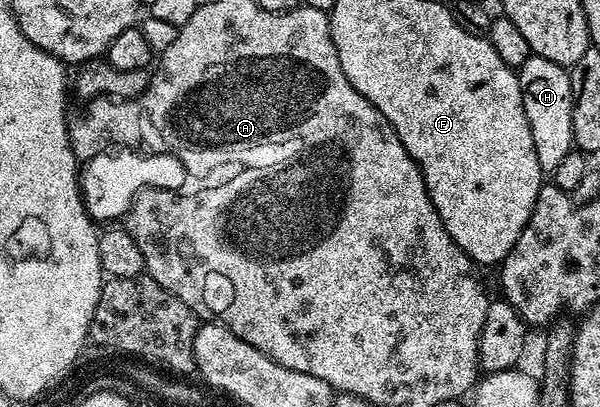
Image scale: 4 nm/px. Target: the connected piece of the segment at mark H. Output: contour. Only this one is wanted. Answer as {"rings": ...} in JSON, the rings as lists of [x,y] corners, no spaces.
{"rings":[[[531,56],[529,60],[517,71],[520,92],[524,100],[524,112],[528,116],[528,128],[532,132],[532,148],[536,148],[536,160],[540,160],[540,168],[544,172],[553,172],[556,164],[568,156],[568,152],[575,149],[572,136],[572,84],[567,67],[557,66],[552,60],[544,60]]]}

